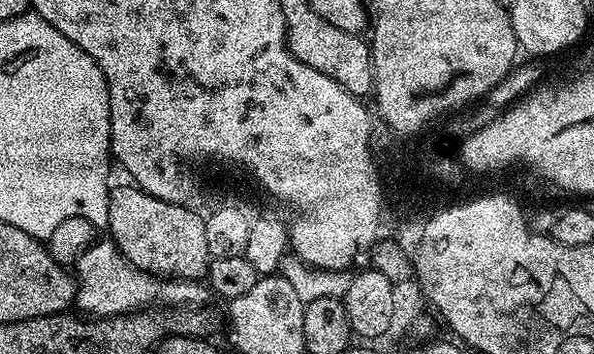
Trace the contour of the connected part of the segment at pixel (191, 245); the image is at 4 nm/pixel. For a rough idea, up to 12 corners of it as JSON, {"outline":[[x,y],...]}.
{"outline":[[136,185],[109,193],[108,238],[131,265],[201,281],[211,258],[192,206]]}

